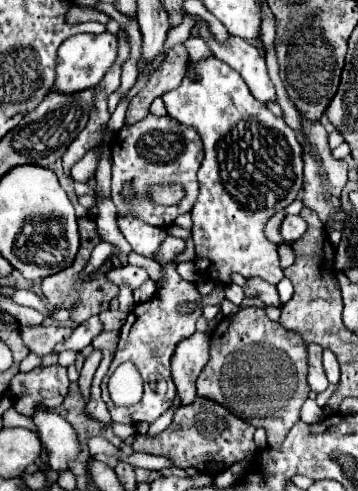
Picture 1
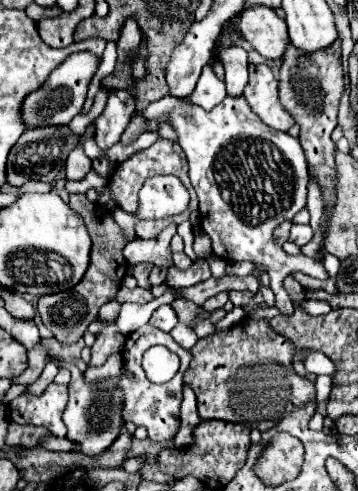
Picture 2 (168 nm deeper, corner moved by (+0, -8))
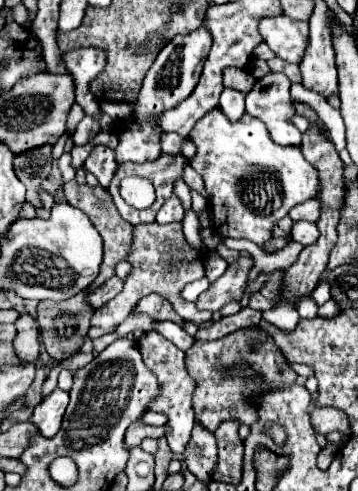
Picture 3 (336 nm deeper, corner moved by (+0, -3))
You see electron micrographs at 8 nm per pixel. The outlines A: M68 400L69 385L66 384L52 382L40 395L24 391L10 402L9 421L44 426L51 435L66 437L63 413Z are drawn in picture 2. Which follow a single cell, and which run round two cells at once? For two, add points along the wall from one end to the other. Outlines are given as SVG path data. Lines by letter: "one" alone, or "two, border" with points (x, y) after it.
A: one

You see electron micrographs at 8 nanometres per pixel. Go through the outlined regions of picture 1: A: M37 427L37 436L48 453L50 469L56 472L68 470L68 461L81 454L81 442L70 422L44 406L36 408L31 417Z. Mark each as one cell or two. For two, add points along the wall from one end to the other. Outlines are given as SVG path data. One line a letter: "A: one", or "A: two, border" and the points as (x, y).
A: one

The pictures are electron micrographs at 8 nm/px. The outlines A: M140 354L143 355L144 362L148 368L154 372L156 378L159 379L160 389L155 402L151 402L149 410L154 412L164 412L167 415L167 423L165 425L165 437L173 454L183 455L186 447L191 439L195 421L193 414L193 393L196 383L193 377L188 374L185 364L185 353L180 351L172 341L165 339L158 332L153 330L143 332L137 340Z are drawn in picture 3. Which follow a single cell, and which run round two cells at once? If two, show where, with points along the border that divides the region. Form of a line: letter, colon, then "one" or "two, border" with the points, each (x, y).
A: one

